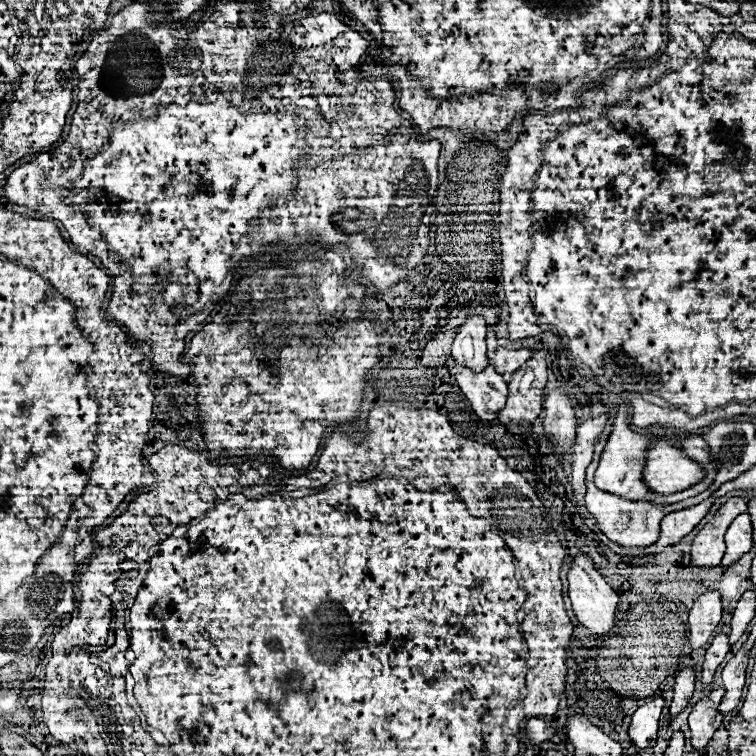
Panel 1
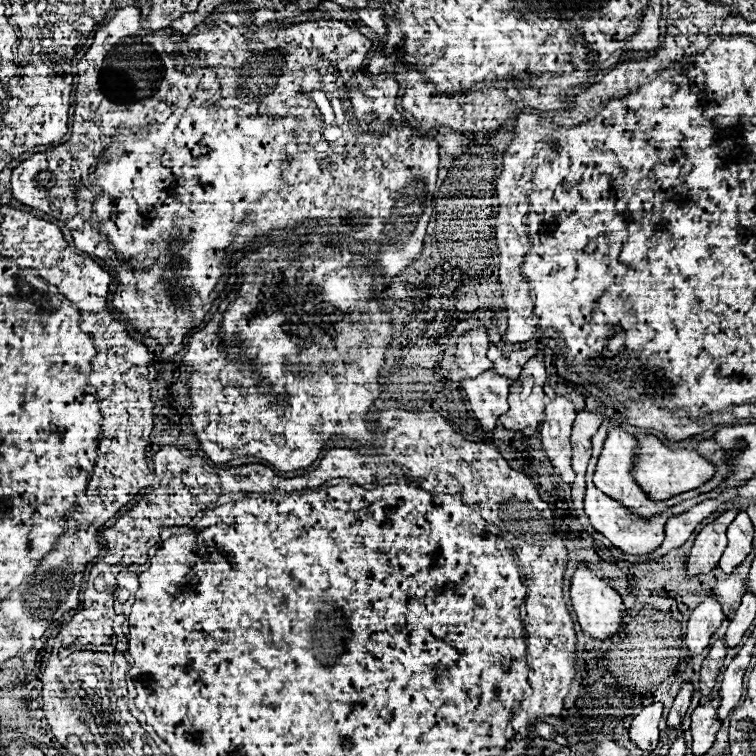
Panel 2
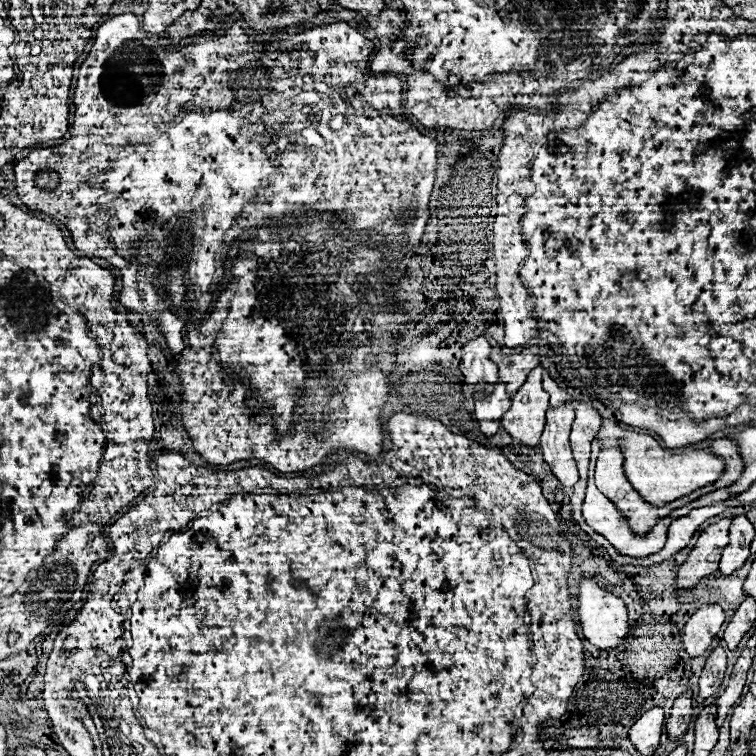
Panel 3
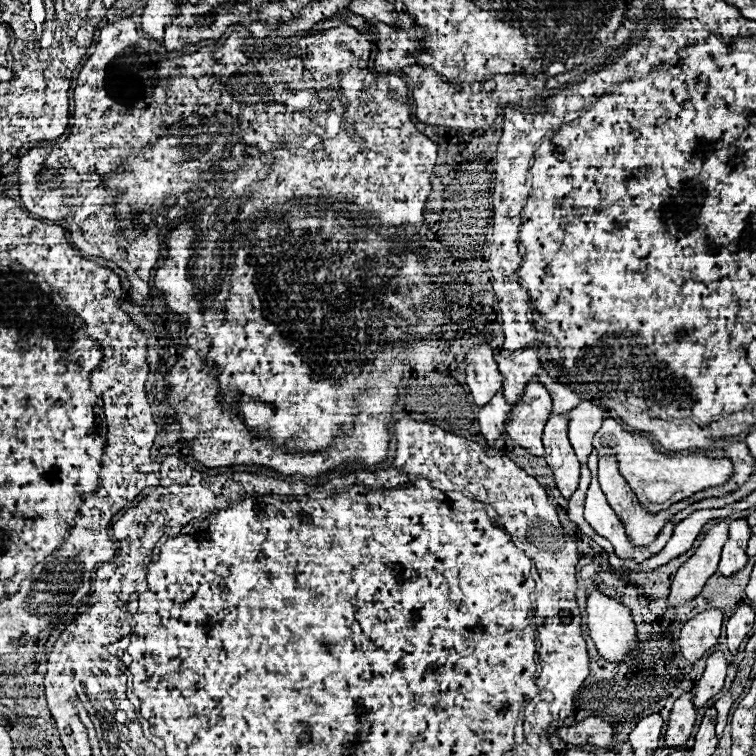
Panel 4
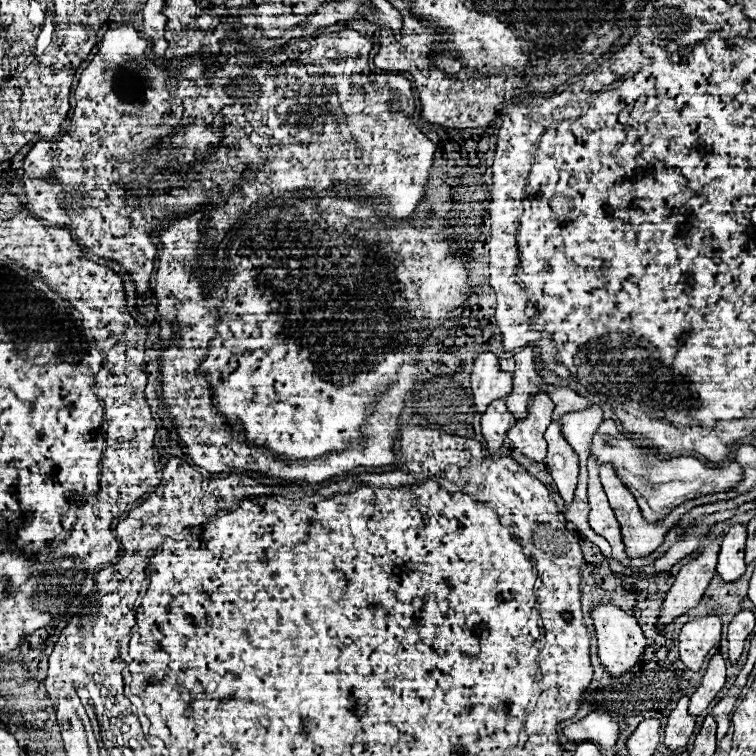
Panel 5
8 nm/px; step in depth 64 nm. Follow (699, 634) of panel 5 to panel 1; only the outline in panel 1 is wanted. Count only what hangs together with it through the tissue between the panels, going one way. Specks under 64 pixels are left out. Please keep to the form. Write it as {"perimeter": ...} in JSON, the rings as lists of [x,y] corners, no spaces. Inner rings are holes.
{"perimeter":[[[716,590],[704,592],[698,596],[690,610],[688,618],[688,628],[690,628],[690,644],[692,648],[702,648],[712,632],[716,630],[718,622],[722,618],[722,604],[720,604],[720,594]]]}

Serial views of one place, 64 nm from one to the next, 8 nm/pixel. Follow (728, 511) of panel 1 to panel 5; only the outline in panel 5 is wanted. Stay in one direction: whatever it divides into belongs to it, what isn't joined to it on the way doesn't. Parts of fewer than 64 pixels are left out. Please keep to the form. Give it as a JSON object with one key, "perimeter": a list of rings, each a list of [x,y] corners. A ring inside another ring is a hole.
{"perimeter":[[[716,536],[698,558],[690,560],[684,564],[676,576],[676,582],[666,594],[666,600],[662,604],[662,614],[658,618],[658,626],[670,624],[674,618],[686,614],[690,608],[694,608],[708,582],[716,574],[716,564],[718,564],[718,552],[720,552],[720,542],[722,536]]]}

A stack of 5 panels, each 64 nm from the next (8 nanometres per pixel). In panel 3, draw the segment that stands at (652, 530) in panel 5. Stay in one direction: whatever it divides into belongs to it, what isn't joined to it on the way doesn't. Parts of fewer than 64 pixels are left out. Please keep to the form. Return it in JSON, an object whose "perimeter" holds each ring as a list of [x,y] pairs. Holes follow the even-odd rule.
{"perimeter":[[[610,446],[610,448],[602,448],[598,454],[598,462],[596,462],[596,472],[594,472],[594,482],[598,486],[598,490],[608,496],[620,510],[622,514],[630,520],[630,528],[634,528],[636,532],[648,532],[658,520],[660,516],[668,516],[674,508],[680,508],[678,504],[664,504],[664,506],[652,506],[648,504],[636,490],[634,486],[628,482],[626,474],[624,474],[624,452],[620,446]]]}

